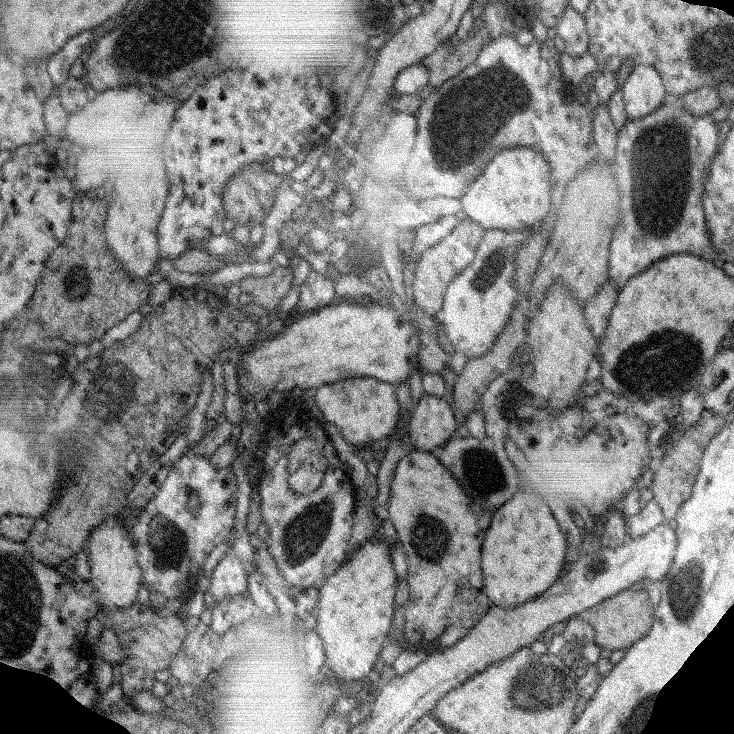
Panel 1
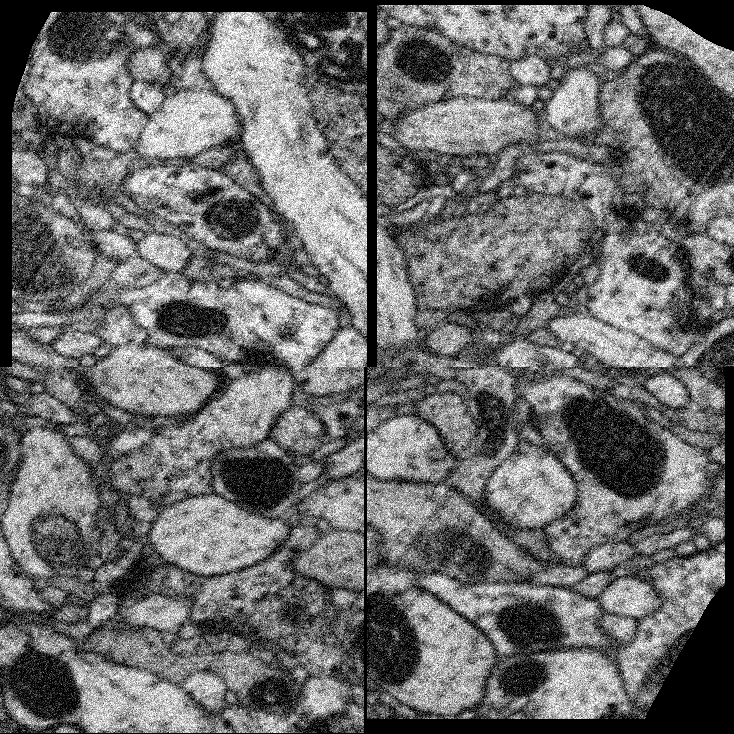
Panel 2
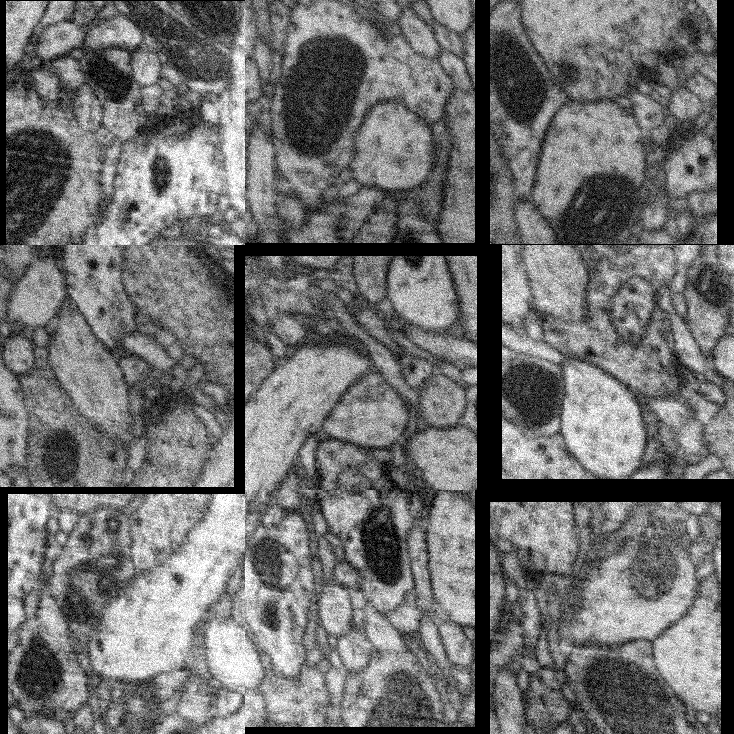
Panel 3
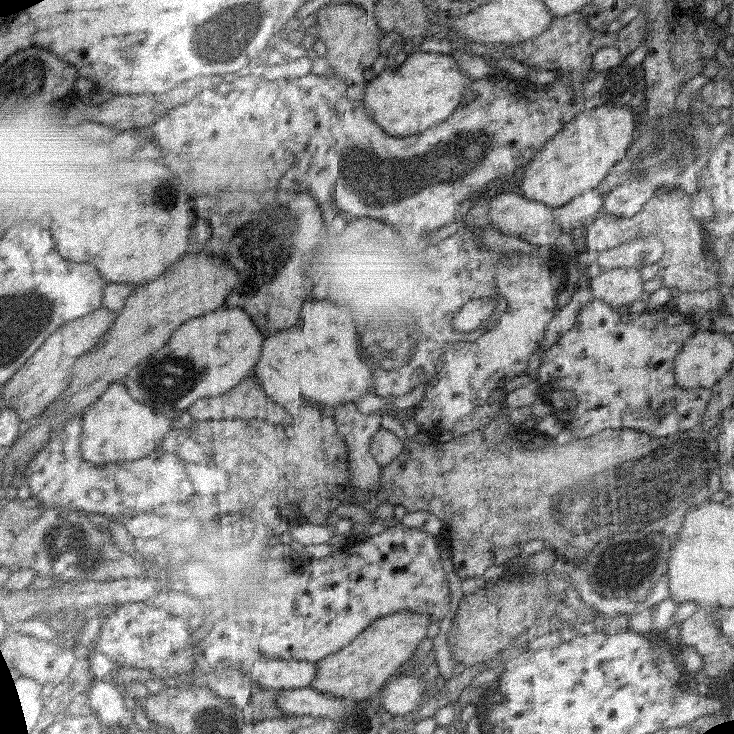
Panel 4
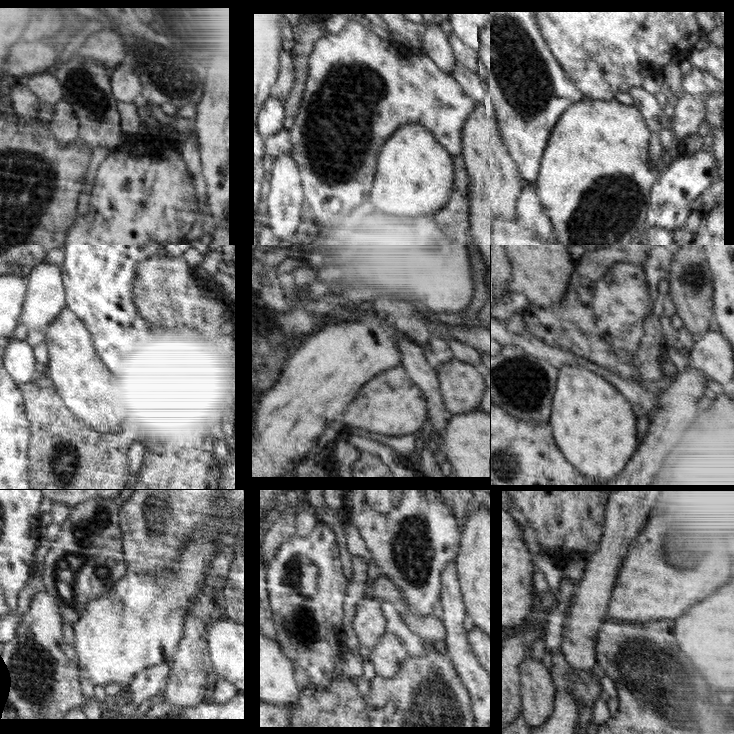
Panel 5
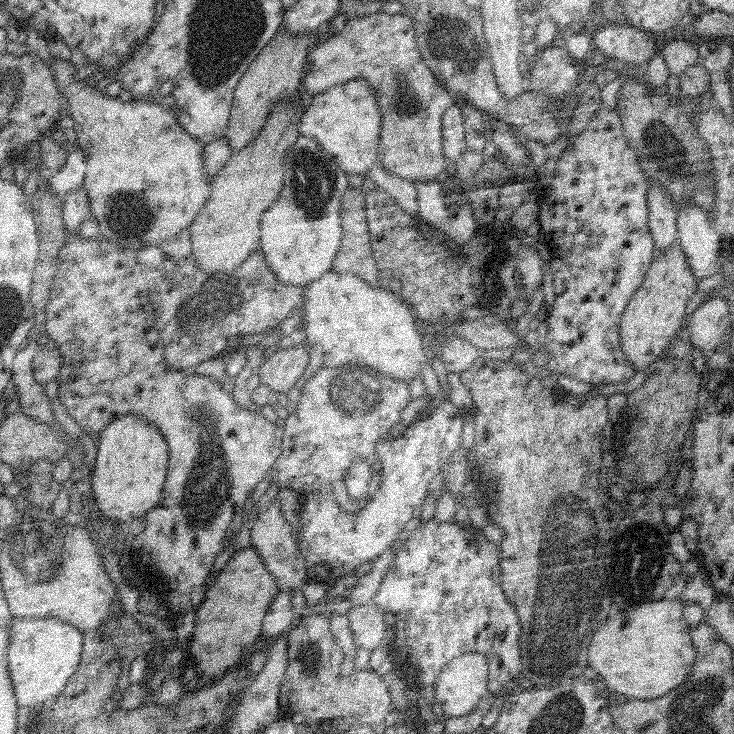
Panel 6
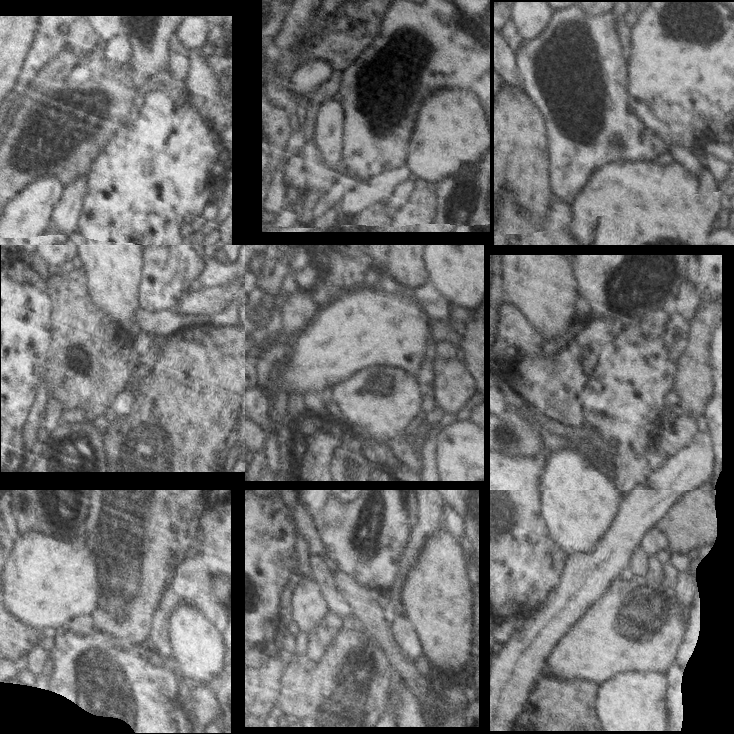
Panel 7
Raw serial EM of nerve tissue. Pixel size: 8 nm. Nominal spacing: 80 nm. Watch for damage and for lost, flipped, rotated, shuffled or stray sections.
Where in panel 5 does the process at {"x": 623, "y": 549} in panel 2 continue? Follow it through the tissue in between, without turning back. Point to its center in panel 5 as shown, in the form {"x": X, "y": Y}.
{"x": 435, "y": 43}

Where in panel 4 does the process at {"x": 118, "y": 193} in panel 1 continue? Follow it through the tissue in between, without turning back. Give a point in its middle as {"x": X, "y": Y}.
{"x": 355, "y": 672}

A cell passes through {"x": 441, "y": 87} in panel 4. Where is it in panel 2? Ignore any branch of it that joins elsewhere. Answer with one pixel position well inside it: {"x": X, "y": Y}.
{"x": 207, "y": 535}

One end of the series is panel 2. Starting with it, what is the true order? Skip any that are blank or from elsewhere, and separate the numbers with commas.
2, 3, 5, 1, 7, 6, 4

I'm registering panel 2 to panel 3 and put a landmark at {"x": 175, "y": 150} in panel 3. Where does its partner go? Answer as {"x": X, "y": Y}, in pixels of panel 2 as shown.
{"x": 659, "y": 290}

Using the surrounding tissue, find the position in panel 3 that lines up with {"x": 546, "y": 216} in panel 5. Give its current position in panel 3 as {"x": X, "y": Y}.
{"x": 540, "y": 215}

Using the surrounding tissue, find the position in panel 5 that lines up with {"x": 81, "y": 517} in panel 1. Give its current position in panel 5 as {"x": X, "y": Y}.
{"x": 199, "y": 639}

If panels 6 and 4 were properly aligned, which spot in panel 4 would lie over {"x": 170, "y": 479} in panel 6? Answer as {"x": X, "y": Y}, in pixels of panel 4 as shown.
{"x": 429, "y": 134}

